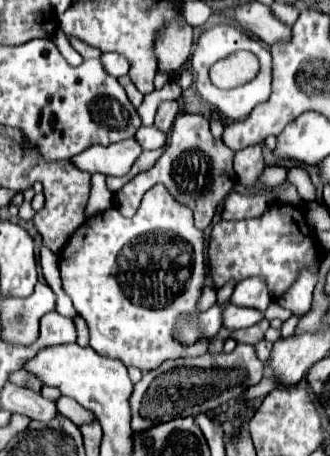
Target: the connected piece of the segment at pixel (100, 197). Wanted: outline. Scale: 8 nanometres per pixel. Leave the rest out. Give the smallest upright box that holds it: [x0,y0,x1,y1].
[85,173,113,219]

